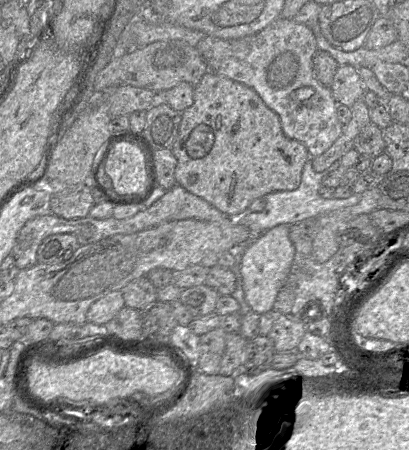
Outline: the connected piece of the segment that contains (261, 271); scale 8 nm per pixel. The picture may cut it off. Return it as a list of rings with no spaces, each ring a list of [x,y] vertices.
[[[277,225],[255,237],[239,256],[244,300],[249,310],[257,315],[270,312],[275,299],[290,272],[295,247],[289,236],[290,225]]]

